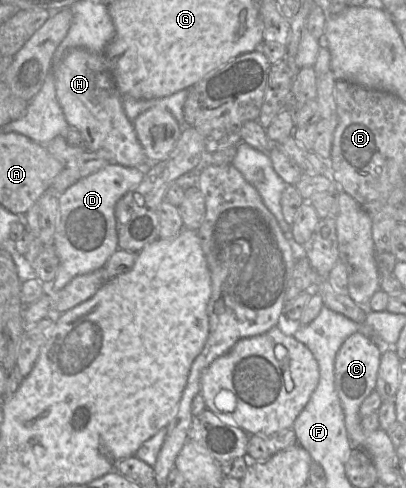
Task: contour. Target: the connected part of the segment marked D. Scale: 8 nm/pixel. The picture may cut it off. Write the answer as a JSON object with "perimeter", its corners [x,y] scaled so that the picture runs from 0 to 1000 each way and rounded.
{"perimeter":[[[268,334],[244,350],[200,365],[145,400],[133,504],[148,539],[131,576],[133,594],[150,594],[187,566],[256,547],[293,510],[286,418],[313,393],[333,387],[352,365],[355,350],[347,344]]]}

